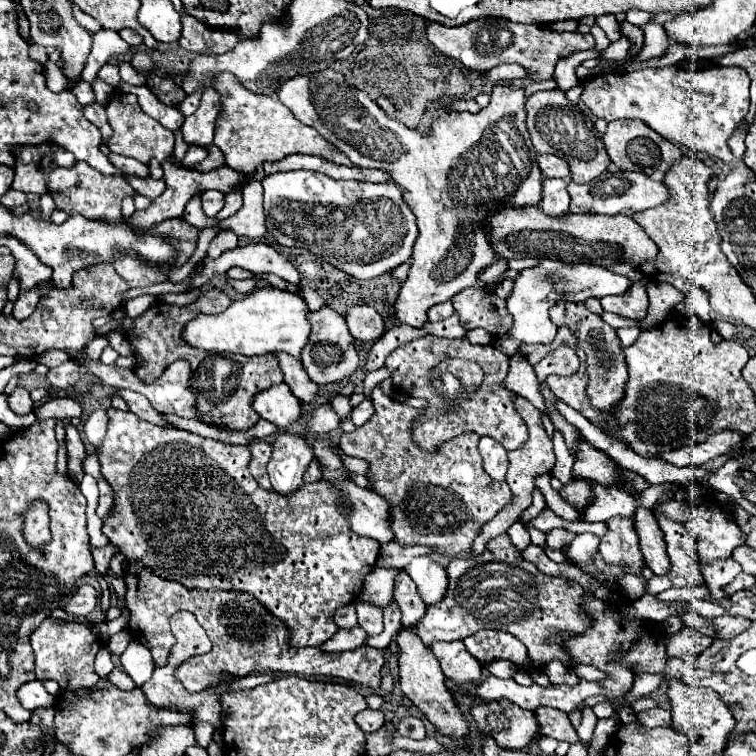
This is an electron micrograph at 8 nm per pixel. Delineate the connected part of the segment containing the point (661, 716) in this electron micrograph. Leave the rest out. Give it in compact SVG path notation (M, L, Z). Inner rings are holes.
M662 707L650 709L650 711L646 711L646 713L636 713L636 717L640 719L640 723L644 723L644 725L648 725L648 727L672 725L672 715L670 715L670 711L662 709Z

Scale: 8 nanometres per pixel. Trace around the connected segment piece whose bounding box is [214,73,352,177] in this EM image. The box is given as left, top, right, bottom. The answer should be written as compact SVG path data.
M222 73L216 77L214 87L220 91L222 99L222 111L216 121L216 135L214 145L218 145L226 155L226 165L230 165L236 171L246 173L248 177L254 175L256 167L262 161L278 161L290 153L308 153L308 155L320 155L328 161L334 161L338 165L352 165L352 161L340 153L336 147L330 147L326 139L314 129L304 123L300 123L290 109L286 109L280 101L268 95L256 95L248 89L244 89L238 79L230 73Z

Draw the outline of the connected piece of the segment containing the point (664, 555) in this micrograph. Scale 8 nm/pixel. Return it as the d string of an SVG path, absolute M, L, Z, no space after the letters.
M638 507L634 515L634 527L640 537L640 549L646 559L646 565L654 571L654 575L666 575L672 565L664 543L664 533L660 531L652 511Z

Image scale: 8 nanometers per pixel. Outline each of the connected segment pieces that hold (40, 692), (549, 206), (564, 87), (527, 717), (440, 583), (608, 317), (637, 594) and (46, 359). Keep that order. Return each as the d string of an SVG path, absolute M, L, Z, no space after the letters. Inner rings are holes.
M38 679L26 683L26 687L20 687L18 689L18 699L20 699L22 707L26 707L30 711L34 711L38 707L54 707L54 703L56 703L56 697L50 695L44 689L42 681L38 681Z
M546 179L542 181L544 197L540 203L540 211L550 217L564 217L570 213L570 195L566 191L566 181L562 179Z
M590 49L590 51L580 51L578 55L572 55L572 57L566 57L566 59L560 59L560 63L556 65L556 71L554 71L554 81L558 85L560 91L568 91L570 87L578 85L578 77L576 77L576 67L584 61L584 59L601 59L601 51L596 49Z
M498 701L498 709L508 719L508 729L504 731L488 731L496 739L496 743L504 749L524 749L538 731L538 721L532 711L526 711L510 701Z
M422 555L412 559L412 563L406 567L406 573L416 583L418 595L426 605L436 605L446 597L448 589L446 571L438 563L430 561L430 557Z
M602 313L602 319L610 325L610 327L614 327L614 329L622 329L622 327L638 327L638 321L634 321L634 319L626 319L626 317L618 317L618 315L614 315L614 313Z
M622 575L620 579L618 579L618 587L620 587L620 591L624 593L624 595L628 595L632 601L634 599L640 599L642 595L644 595L644 583L646 583L646 579L640 575L640 577L636 577L636 575Z
M54 349L54 351L44 351L44 353L38 357L38 363L46 365L48 369L58 367L58 365L62 365L64 361L68 361L68 355L66 355L64 351L58 351L58 349Z

